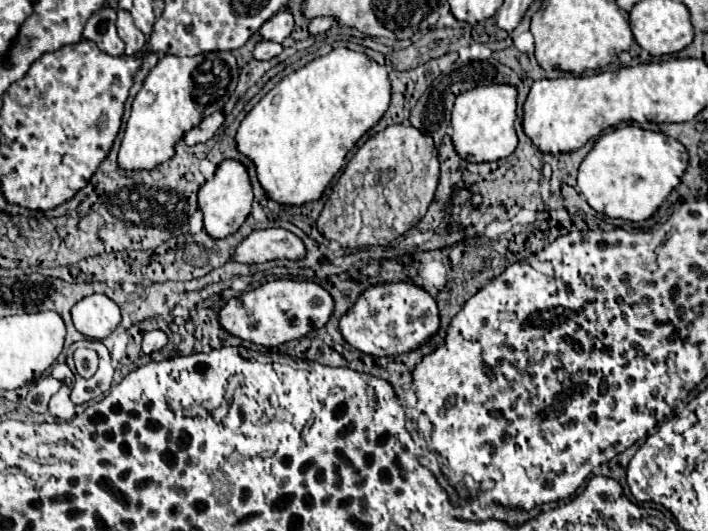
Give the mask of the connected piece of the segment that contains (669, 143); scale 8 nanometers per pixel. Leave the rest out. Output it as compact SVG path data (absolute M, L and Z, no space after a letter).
M625 126L605 132L595 142L579 168L577 184L593 210L607 214L609 218L643 222L667 200L671 190L679 184L687 164L689 154L679 140L663 132Z

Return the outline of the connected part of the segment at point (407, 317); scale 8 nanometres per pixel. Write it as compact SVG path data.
M391 282L391 284L371 286L357 298L355 306L339 322L343 338L353 348L357 348L365 354L371 354L371 356L393 356L393 354L411 352L411 350L423 346L439 330L439 326L441 326L441 318L439 318L437 302L431 302L431 296L425 290L419 290L417 286L407 284L407 282Z

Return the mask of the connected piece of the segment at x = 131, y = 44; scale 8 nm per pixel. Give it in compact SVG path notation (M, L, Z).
M117 10L117 32L121 36L121 40L125 42L125 54L133 56L137 52L141 52L141 48L145 46L147 38L145 34L135 26L133 16L127 10Z

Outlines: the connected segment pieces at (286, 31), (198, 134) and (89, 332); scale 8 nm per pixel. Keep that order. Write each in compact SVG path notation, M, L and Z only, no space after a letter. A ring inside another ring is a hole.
M277 12L265 26L261 26L259 34L261 40L271 40L271 42L283 42L293 30L293 16L289 12Z
M215 112L211 116L207 116L199 126L195 126L193 130L189 130L185 136L183 136L183 142L187 142L189 146L195 146L199 142L207 142L209 138L213 138L213 134L217 132L217 128L223 124L225 120L225 114L223 112Z
M91 294L79 300L73 310L75 328L93 340L107 338L121 322L119 306L105 294Z

